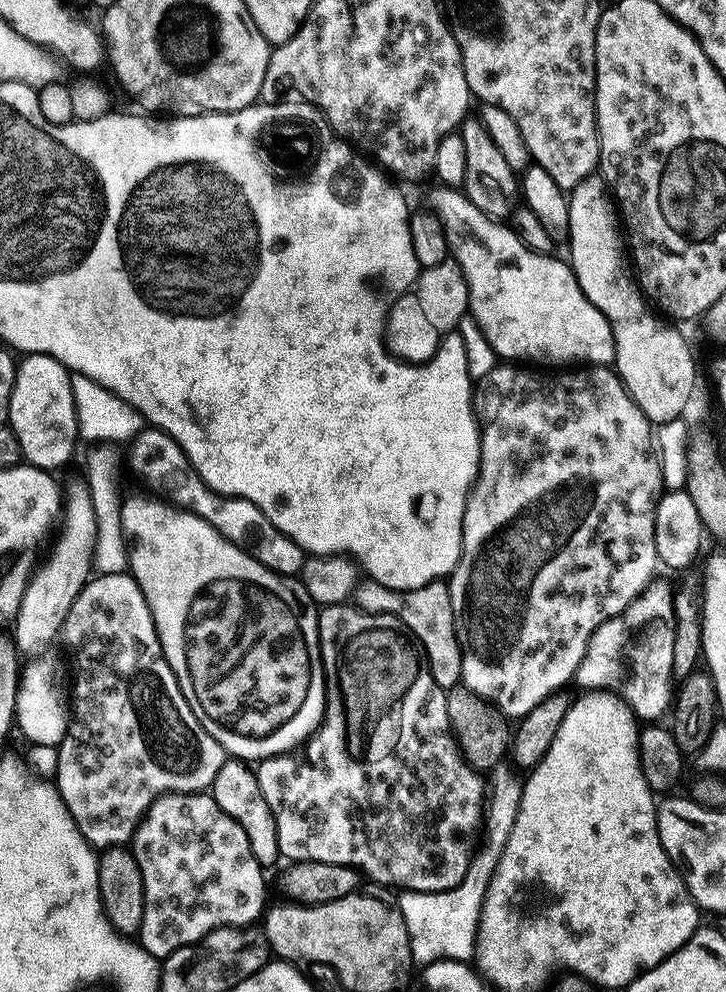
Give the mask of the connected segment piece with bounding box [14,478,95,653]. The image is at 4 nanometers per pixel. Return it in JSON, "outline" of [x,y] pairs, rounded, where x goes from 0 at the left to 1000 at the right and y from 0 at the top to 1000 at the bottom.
{"outline":[[[107,482],[107,484],[99,484],[92,490],[87,493],[85,496],[85,526],[88,522],[88,529],[83,532],[83,537],[77,540],[77,545],[72,548],[72,553],[66,556],[66,561],[59,561],[58,568],[45,576],[44,581],[39,585],[39,590],[36,591],[36,595],[30,599],[30,607],[28,608],[28,614],[25,615],[25,619],[22,620],[22,624],[19,626],[19,632],[22,632],[22,638],[19,638],[19,644],[22,647],[23,654],[29,658],[33,657],[44,657],[48,658],[51,655],[48,653],[55,653],[59,649],[66,649],[72,644],[81,642],[84,640],[85,634],[88,632],[88,624],[96,619],[96,611],[102,611],[102,603],[107,603],[107,599],[116,593],[116,590],[121,588],[124,582],[128,580],[128,552],[131,548],[131,524],[129,524],[129,513],[125,509],[124,502],[124,494],[120,492],[117,485],[114,483]]]}

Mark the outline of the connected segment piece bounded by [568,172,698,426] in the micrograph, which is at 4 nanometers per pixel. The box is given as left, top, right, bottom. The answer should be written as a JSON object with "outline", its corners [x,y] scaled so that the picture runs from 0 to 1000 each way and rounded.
{"outline":[[[825,174],[803,180],[782,196],[782,240],[785,240],[785,259],[788,274],[802,294],[824,309],[842,326],[847,345],[846,371],[854,379],[875,407],[884,412],[901,429],[933,423],[938,420],[945,404],[953,395],[961,370],[944,341],[926,329],[912,327],[902,319],[899,309],[883,293],[871,275],[862,244],[855,234],[854,221],[844,199],[839,196],[832,178]]]}

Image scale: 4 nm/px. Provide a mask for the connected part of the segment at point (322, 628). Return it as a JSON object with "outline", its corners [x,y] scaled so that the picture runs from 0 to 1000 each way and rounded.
{"outline":[[[483,608],[472,609],[449,609],[439,614],[438,617],[438,643],[441,644],[441,666],[446,669],[446,701],[449,703],[449,713],[446,715],[446,727],[442,728],[439,734],[435,735],[433,741],[423,747],[424,766],[406,766],[406,761],[393,760],[390,762],[375,762],[369,766],[357,767],[351,771],[350,777],[355,786],[355,793],[361,796],[361,801],[366,804],[366,809],[372,813],[372,819],[377,823],[377,830],[382,834],[382,857],[384,862],[397,869],[412,869],[415,867],[426,867],[427,869],[449,869],[450,871],[474,871],[478,875],[489,875],[494,877],[503,884],[507,883],[518,891],[541,891],[545,897],[601,899],[618,898],[621,895],[631,893],[638,887],[638,883],[643,879],[645,870],[647,868],[647,857],[645,859],[645,850],[656,843],[664,835],[664,828],[669,822],[669,786],[661,782],[663,779],[639,767],[639,762],[634,759],[634,751],[628,749],[628,743],[623,741],[623,733],[620,732],[620,724],[614,720],[614,698],[606,693],[605,685],[598,683],[598,679],[592,679],[592,671],[590,664],[584,661],[584,654],[579,652],[579,648],[573,646],[572,641],[562,636],[562,632],[551,626],[545,621],[530,621],[528,619],[514,619],[510,617],[499,617],[494,613]]]}

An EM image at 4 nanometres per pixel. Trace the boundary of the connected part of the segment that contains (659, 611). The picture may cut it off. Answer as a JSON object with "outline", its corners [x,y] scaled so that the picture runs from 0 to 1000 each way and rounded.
{"outline":[[[901,583],[887,593],[887,597],[855,621],[840,623],[818,635],[813,647],[807,651],[807,659],[796,671],[791,682],[792,689],[800,690],[804,696],[831,696],[846,698],[854,705],[864,708],[866,714],[887,728],[904,728],[909,721],[919,719],[928,704],[928,682],[926,668],[928,667],[928,635],[931,634],[931,610],[928,596],[910,583]]]}

